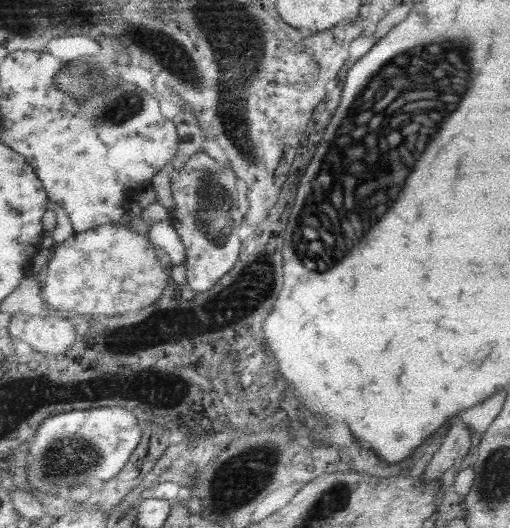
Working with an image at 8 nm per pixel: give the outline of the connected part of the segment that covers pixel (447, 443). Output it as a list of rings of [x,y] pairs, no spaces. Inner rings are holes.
[[[458,415],[449,420],[449,425],[447,433],[443,436],[442,444],[433,453],[431,459],[422,464],[419,479],[429,481],[441,478],[443,472],[453,465],[453,461],[467,454],[469,445],[471,445],[468,427],[458,418]]]

